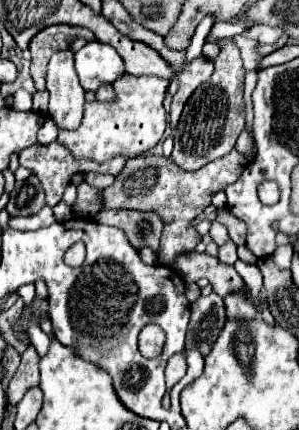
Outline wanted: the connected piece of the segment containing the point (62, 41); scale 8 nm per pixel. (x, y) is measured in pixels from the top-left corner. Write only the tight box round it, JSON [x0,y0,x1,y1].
[29,24,93,90]

